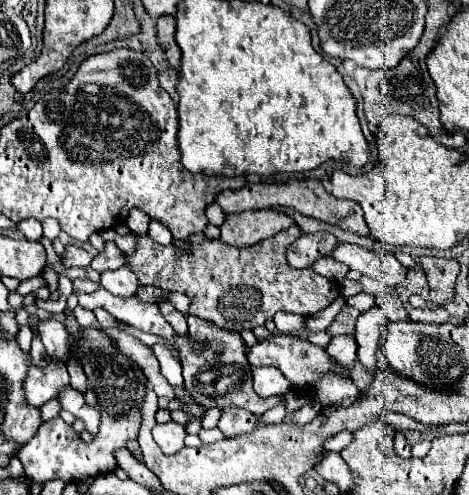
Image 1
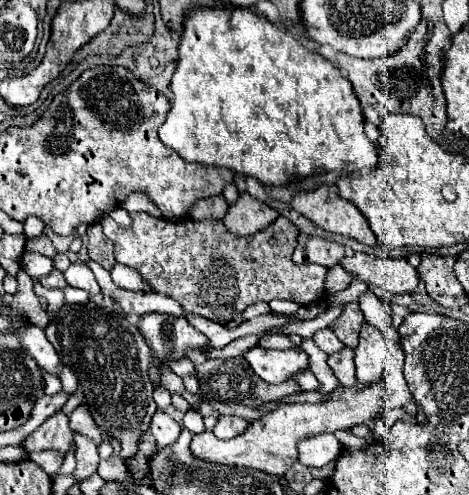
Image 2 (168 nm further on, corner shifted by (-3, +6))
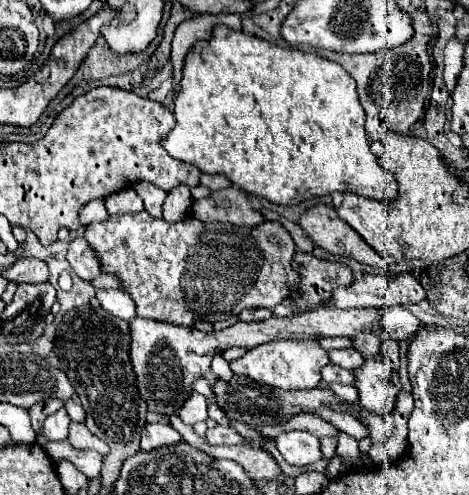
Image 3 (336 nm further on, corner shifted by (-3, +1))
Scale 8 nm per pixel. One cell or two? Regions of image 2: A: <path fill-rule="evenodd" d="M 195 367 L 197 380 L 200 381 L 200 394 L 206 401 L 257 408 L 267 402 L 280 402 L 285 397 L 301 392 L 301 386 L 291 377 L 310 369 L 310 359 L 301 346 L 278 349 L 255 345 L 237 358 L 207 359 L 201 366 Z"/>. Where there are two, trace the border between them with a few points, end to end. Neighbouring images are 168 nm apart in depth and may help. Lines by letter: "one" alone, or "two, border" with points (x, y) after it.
A: two, border (243, 355), (251, 369), (262, 379), (270, 383), (278, 383), (290, 379)

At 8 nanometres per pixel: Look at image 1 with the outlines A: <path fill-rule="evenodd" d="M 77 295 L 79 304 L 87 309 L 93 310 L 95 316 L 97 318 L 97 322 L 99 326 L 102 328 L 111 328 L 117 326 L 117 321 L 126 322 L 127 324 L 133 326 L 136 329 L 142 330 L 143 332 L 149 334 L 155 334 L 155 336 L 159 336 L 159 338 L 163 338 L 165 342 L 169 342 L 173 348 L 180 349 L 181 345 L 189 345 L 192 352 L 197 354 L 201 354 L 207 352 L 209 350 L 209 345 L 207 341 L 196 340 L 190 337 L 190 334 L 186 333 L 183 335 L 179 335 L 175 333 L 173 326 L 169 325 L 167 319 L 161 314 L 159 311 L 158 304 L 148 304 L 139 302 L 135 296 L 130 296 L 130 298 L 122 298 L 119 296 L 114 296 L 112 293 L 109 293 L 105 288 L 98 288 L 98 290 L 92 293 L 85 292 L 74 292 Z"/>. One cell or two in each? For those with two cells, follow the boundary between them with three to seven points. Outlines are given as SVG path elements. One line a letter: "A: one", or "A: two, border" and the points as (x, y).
A: two, border (94, 311), (99, 306), (117, 320)

